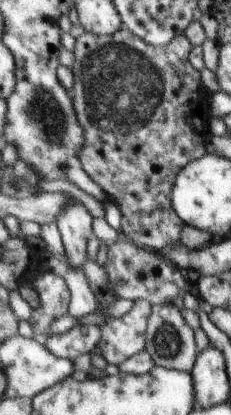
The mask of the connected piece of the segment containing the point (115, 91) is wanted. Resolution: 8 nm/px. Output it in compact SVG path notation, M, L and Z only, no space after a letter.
M124 26L119 33L106 37L85 31L76 38L73 51L75 85L72 97L78 120L86 131L86 142L78 160L85 173L120 209L122 236L155 252L182 245L182 231L187 225L173 207L175 178L189 162L199 160L211 150L213 94L203 86L203 74L189 62L193 47L186 35L179 35L168 46L155 47Z

